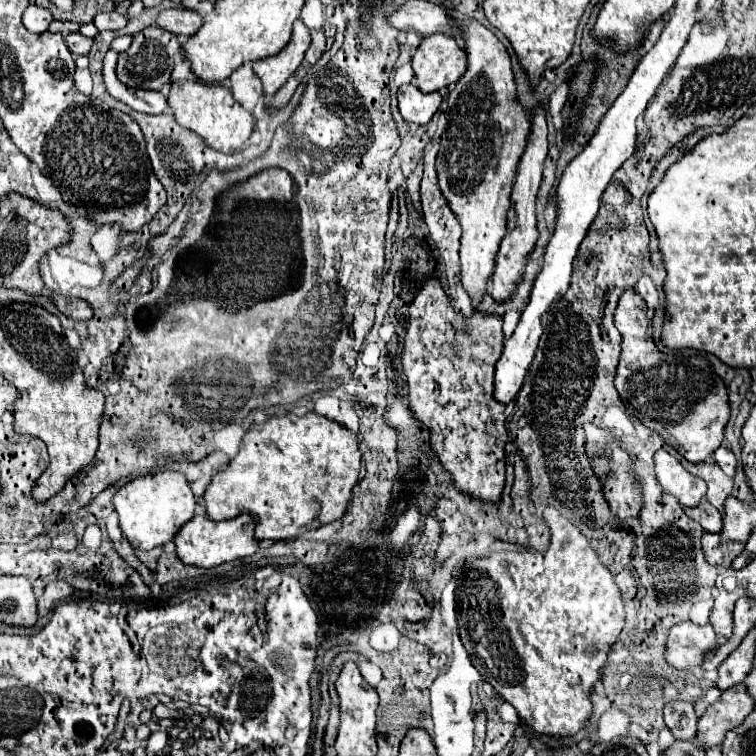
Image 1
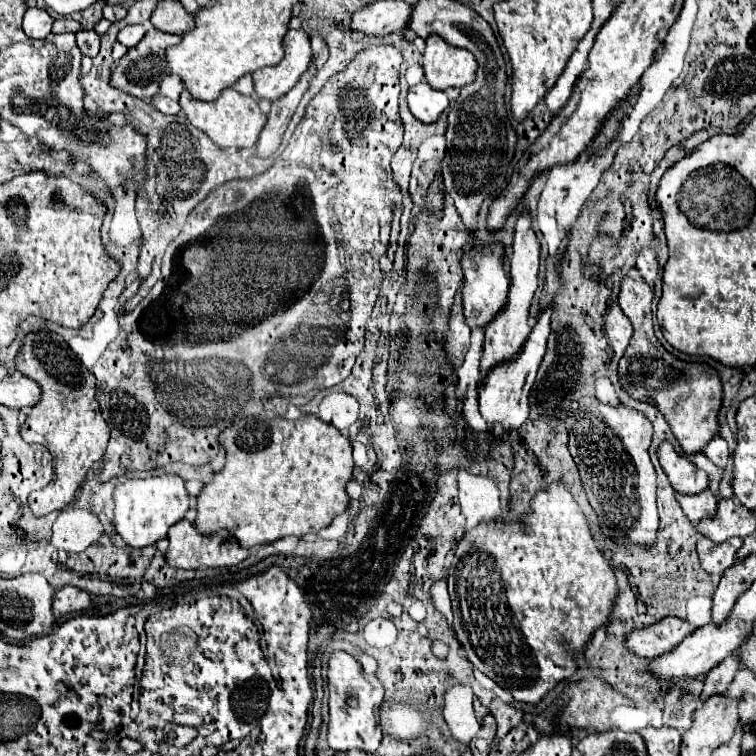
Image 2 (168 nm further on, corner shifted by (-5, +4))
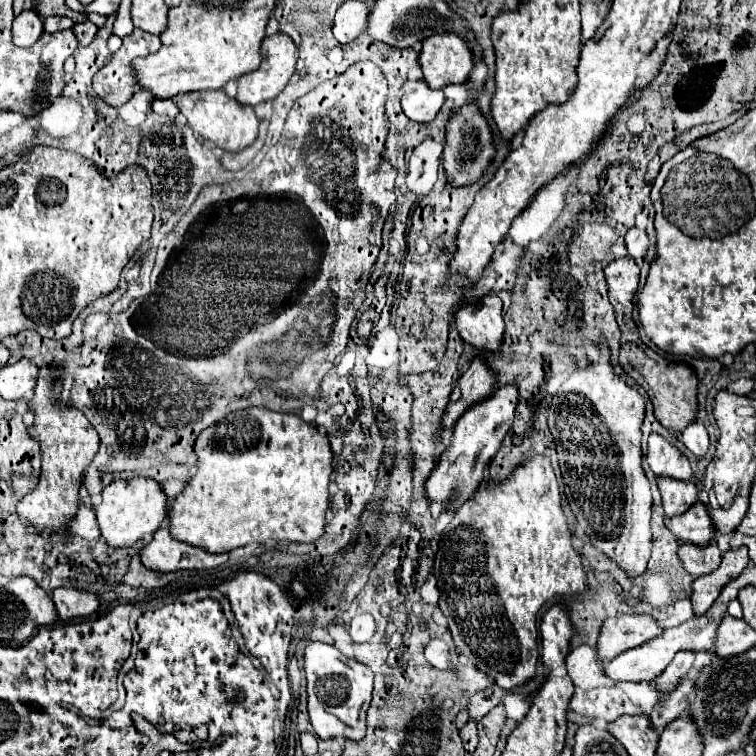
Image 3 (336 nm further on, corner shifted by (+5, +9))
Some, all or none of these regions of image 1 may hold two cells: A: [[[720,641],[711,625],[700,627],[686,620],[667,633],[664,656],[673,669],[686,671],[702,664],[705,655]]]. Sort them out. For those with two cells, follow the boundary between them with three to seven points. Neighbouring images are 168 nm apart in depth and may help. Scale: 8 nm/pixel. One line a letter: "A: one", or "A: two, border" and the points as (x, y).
A: one

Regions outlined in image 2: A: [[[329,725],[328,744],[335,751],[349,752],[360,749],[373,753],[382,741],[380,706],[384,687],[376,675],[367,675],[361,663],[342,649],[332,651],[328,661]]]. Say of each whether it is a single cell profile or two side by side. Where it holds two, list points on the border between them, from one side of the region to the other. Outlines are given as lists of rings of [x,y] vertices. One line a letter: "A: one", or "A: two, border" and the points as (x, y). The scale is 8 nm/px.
A: one

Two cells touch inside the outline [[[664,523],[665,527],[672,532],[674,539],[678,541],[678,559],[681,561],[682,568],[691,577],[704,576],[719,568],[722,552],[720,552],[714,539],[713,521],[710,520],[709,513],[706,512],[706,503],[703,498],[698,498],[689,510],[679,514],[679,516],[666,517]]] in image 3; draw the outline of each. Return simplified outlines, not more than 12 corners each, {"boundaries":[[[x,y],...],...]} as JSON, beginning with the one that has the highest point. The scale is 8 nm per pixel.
{"boundaries":[[[701,497],[664,523],[679,545],[705,547],[715,537]],[[715,539],[705,547],[679,545],[682,568],[694,578],[714,572],[722,560]]]}

